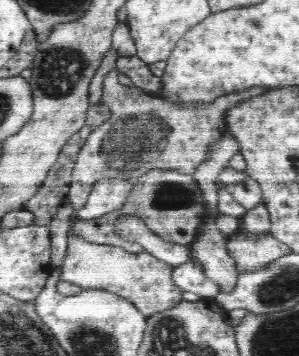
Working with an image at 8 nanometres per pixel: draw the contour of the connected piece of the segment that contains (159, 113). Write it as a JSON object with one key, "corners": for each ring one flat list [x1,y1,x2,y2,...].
{"corners":[[109,71,103,81,101,102,112,111,112,116,97,126,77,154,72,172,67,201,78,210,85,205,93,183,103,178,136,179,152,170,173,170,193,175,198,165,209,159,209,145,219,141,226,126,226,111,266,89,251,87,233,92,208,104,179,104,143,93,137,86,125,86,117,80,119,71]]}

